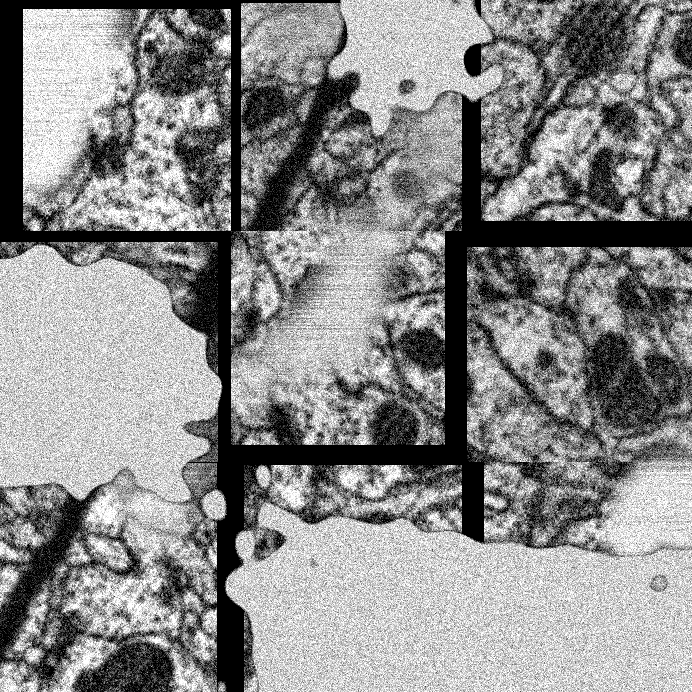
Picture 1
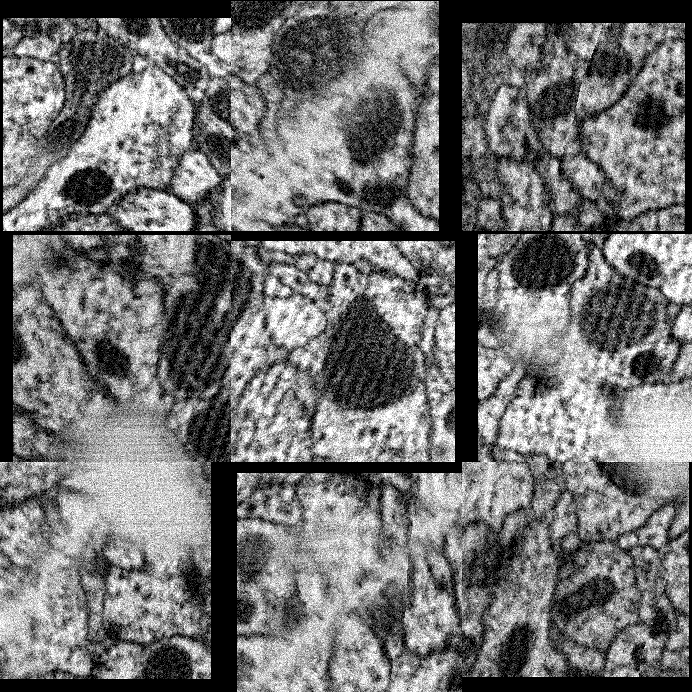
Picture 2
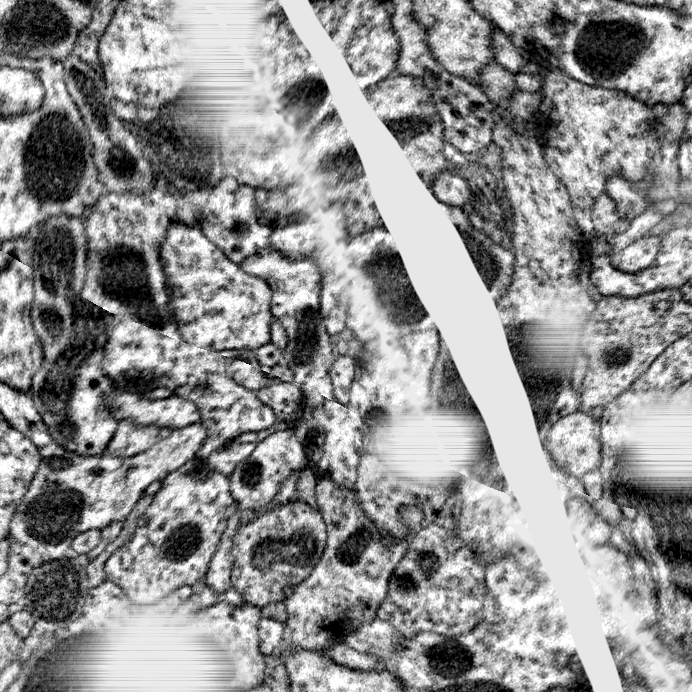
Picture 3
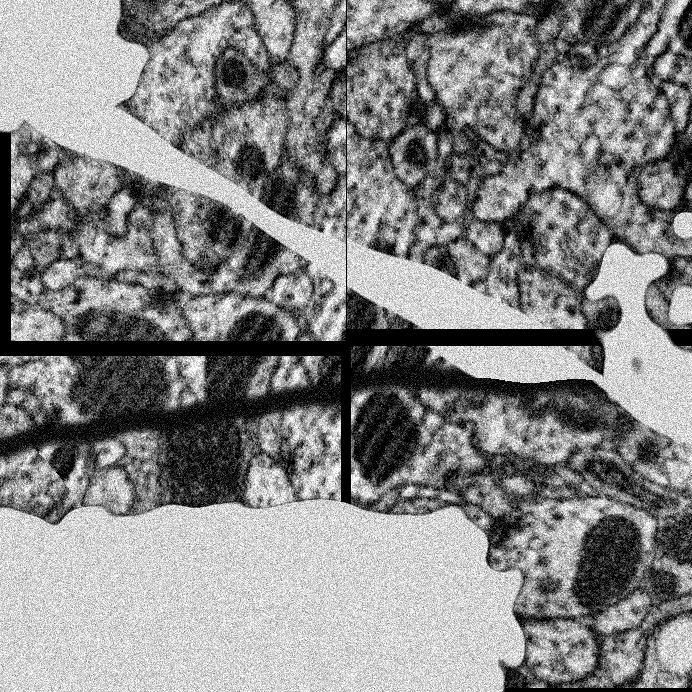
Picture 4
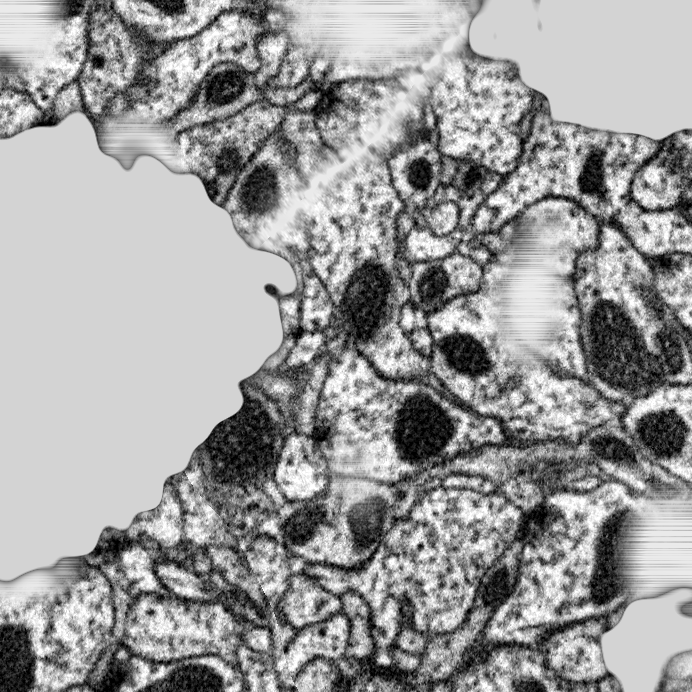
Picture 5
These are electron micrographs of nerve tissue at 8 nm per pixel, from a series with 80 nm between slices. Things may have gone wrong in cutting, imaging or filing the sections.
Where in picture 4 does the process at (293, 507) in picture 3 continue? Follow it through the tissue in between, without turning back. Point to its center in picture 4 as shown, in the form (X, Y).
(372, 86)

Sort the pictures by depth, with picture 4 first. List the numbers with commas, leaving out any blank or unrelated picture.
4, 5, 1, 2, 3

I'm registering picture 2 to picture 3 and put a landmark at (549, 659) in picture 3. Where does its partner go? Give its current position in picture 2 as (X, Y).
(560, 379)

